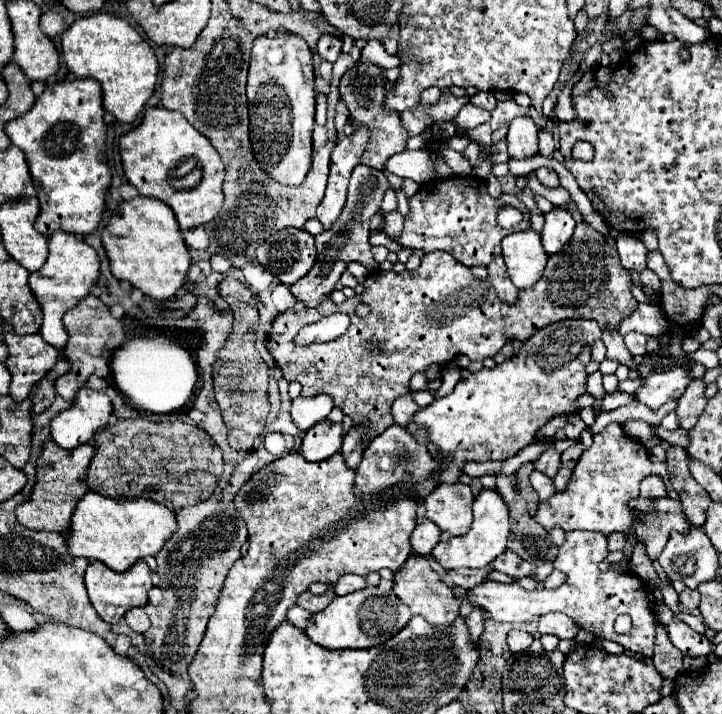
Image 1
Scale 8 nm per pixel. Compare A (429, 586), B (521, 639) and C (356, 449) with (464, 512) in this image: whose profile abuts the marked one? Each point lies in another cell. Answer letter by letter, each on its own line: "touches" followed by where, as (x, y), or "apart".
A: apart
B: apart
C: apart

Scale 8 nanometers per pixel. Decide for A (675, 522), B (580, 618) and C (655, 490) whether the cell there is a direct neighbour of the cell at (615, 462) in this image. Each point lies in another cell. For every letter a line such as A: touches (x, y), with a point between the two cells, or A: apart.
A: touches (632, 510)
B: touches (588, 530)
C: touches (654, 474)

